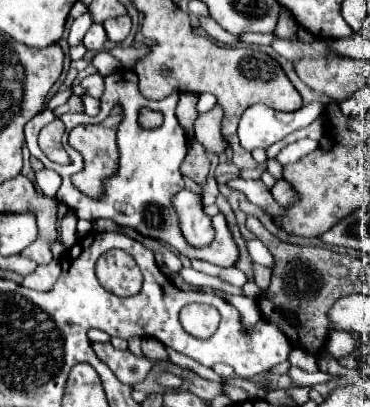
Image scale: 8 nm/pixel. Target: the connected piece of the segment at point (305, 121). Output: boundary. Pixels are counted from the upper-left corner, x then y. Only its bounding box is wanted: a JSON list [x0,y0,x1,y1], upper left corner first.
[237,102,323,150]

